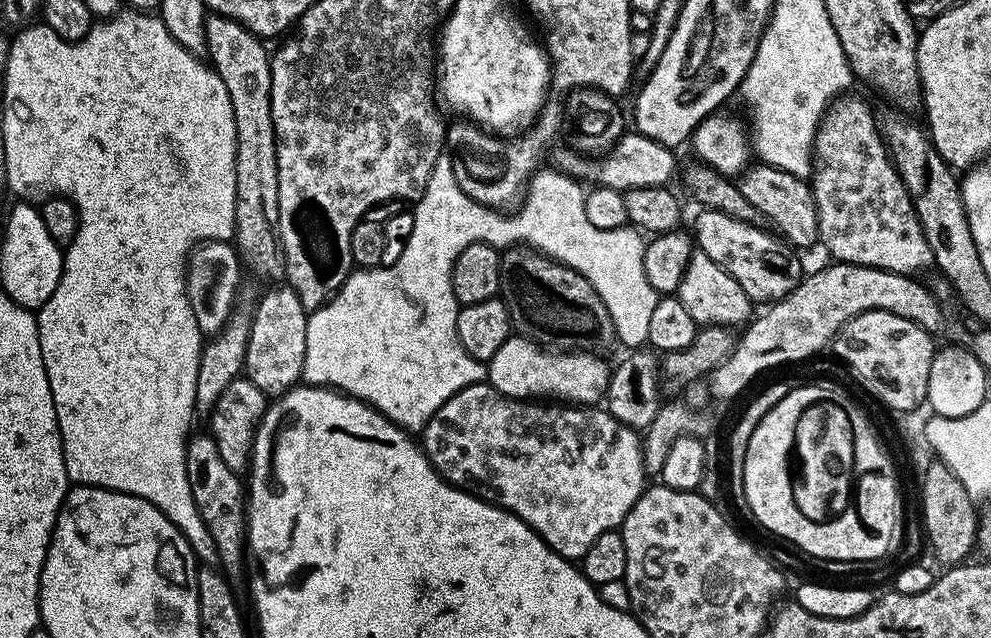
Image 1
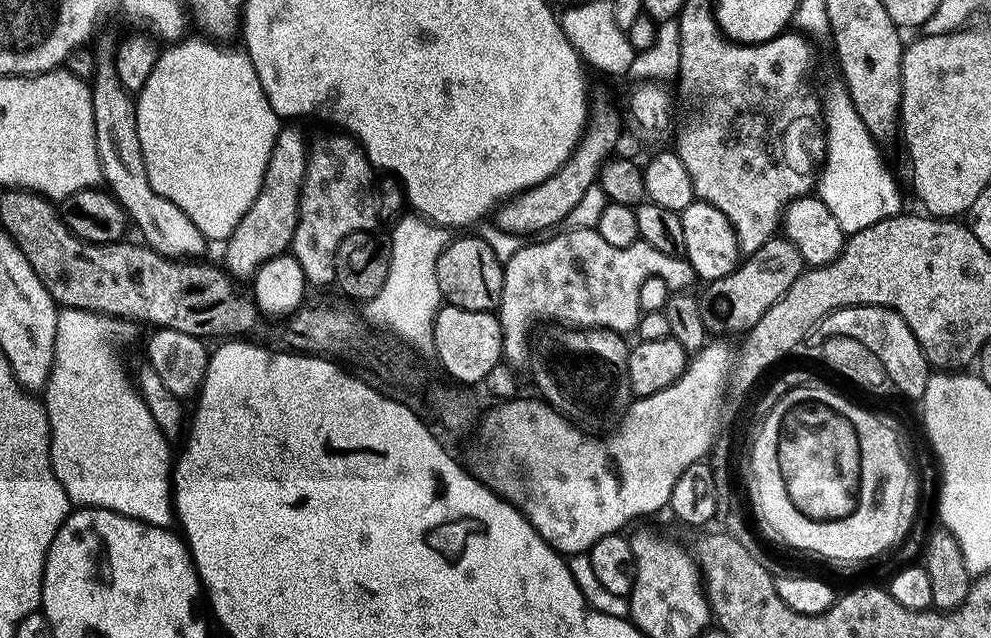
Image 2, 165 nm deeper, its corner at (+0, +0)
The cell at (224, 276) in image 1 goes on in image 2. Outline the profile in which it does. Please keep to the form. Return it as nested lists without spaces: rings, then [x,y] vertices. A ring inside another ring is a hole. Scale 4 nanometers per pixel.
[[[113,45],[98,48],[96,75],[90,81],[93,102],[94,134],[97,154],[101,162],[103,181],[107,184],[118,203],[128,214],[128,219],[140,231],[139,239],[168,260],[196,260],[210,247],[207,236],[196,225],[195,219],[170,198],[158,194],[146,174],[146,162],[140,145],[136,125],[137,101],[133,93],[127,92],[118,76]]]

